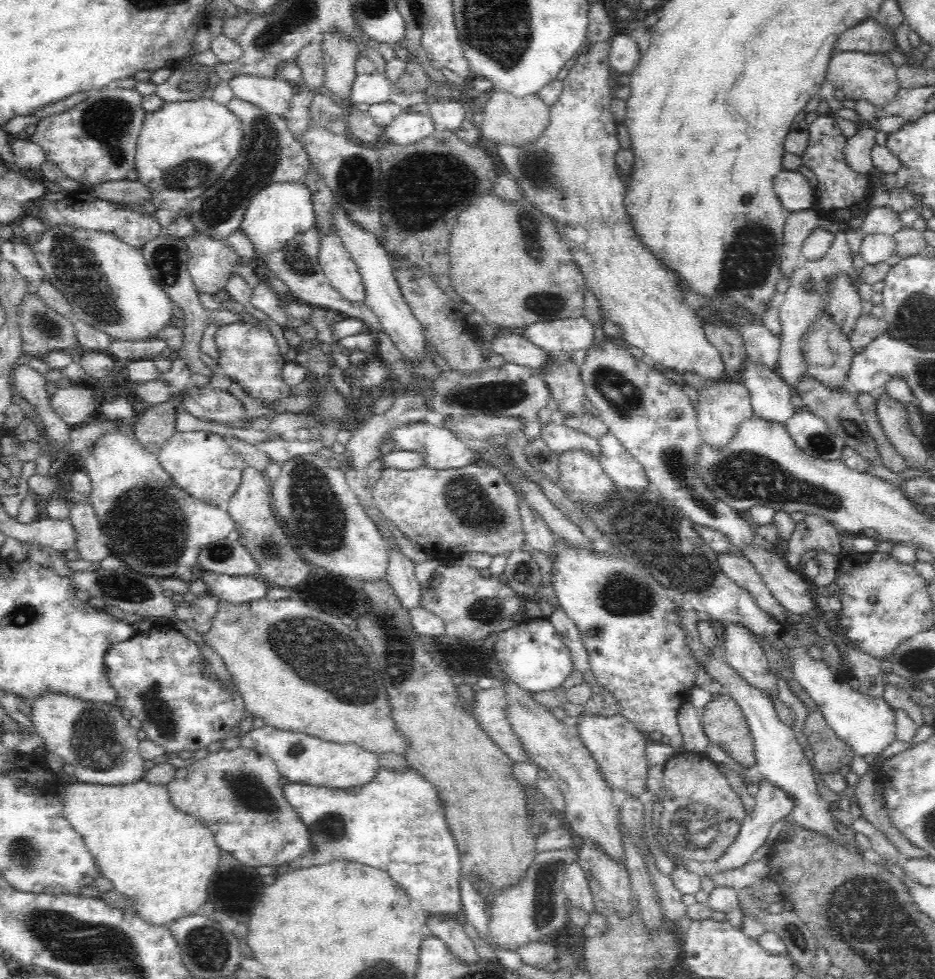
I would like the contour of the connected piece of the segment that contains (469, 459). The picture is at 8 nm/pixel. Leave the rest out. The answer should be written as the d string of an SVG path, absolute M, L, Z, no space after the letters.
M426 422L402 424L398 428L392 428L387 438L394 441L399 451L420 453L423 456L425 467L438 471L465 468L467 465L475 465L478 459L476 449L469 448L463 439L438 424L432 425Z

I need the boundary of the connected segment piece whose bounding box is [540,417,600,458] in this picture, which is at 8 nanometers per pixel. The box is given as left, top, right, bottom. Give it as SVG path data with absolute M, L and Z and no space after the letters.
M554 417L542 423L540 437L546 441L552 452L559 455L575 448L586 449L596 458L600 452L599 442L595 438L567 427L562 423L562 418Z

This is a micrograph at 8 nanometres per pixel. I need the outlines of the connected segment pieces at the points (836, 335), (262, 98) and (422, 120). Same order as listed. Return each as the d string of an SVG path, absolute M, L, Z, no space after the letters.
M826 310L820 312L820 316L814 322L803 337L803 356L807 374L830 389L850 389L848 376L855 353L852 351L849 338L844 336L842 329L836 326Z
M238 74L228 80L233 96L258 106L270 114L284 117L298 87L278 77L262 78Z
M403 111L391 124L384 128L383 140L400 146L408 146L430 136L435 132L430 111L413 113Z

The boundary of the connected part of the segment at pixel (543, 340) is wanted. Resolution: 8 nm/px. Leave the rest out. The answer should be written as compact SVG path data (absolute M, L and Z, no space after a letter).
M586 317L534 322L526 326L524 339L549 354L588 350L594 341L594 325Z

